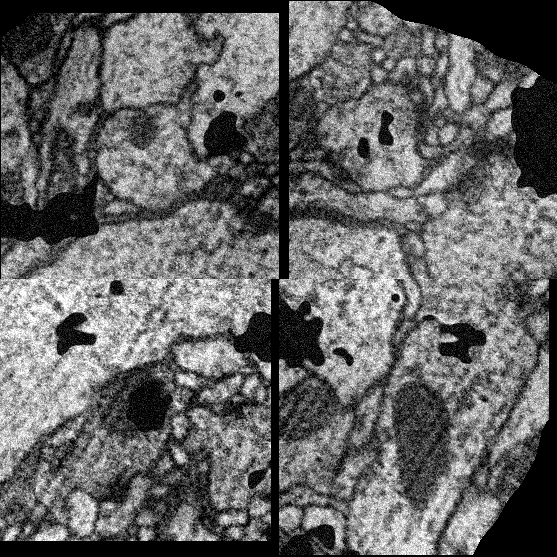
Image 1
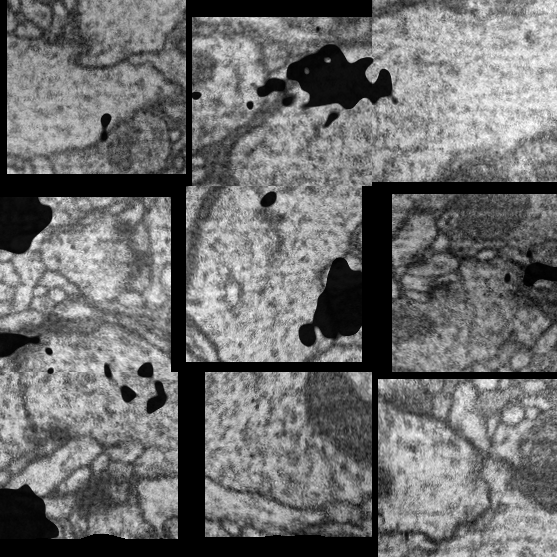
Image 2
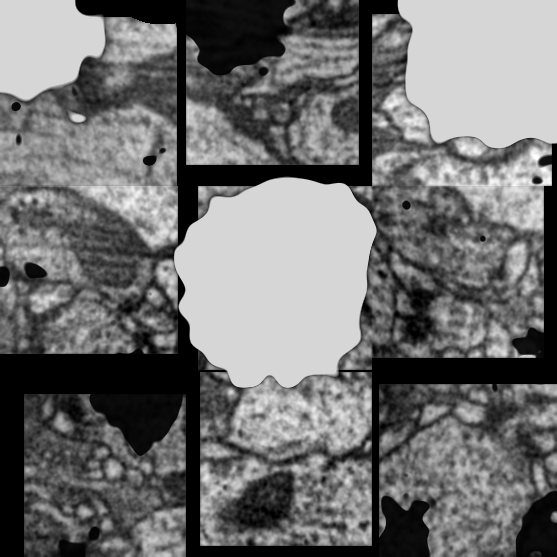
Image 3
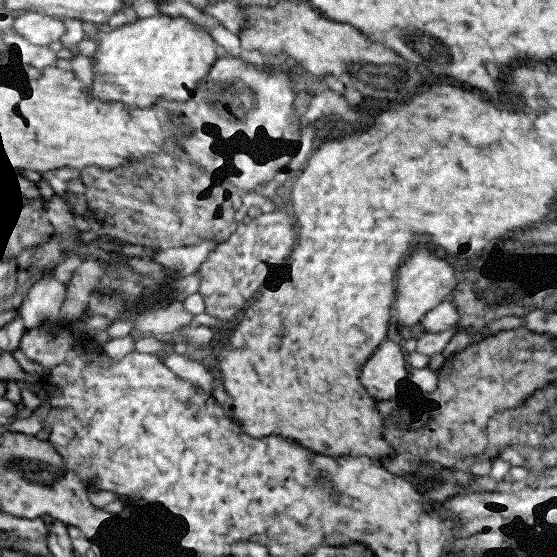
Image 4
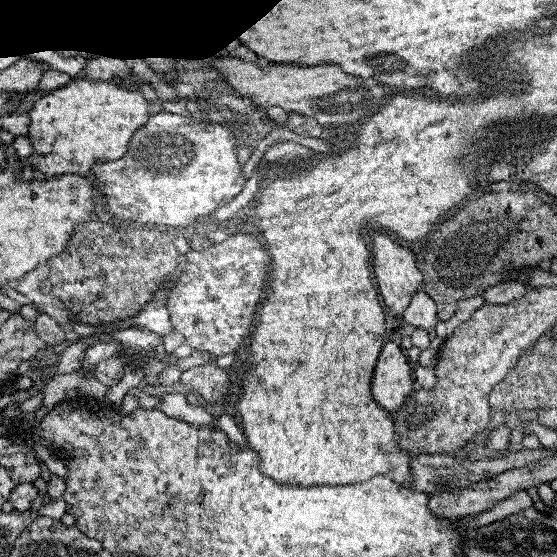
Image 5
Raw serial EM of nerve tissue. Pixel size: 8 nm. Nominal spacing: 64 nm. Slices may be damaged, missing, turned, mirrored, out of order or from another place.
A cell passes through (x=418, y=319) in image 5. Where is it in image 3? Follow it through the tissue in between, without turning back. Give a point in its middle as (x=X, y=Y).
(x=153, y=298)

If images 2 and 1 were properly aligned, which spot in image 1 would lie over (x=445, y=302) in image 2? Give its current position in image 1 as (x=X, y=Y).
(x=251, y=419)

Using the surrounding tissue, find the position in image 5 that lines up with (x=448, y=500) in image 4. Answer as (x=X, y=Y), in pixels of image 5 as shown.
(x=468, y=492)

